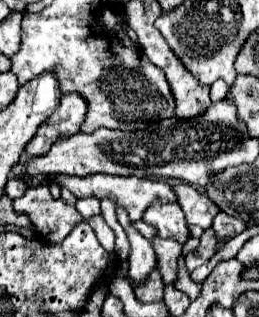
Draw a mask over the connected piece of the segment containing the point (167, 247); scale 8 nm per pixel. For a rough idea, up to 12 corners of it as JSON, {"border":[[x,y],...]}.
{"border":[[163,238],[151,240],[165,284],[177,280],[181,244]]}

